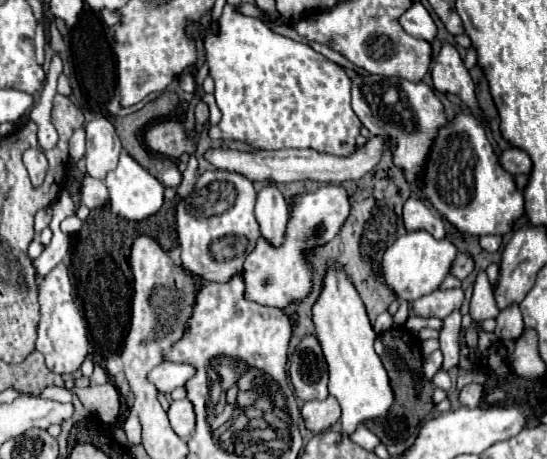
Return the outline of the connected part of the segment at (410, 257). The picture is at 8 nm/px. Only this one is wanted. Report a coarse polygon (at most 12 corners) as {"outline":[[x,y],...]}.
{"outline":[[407,232],[383,256],[401,300],[441,286],[457,256],[449,238]]}

